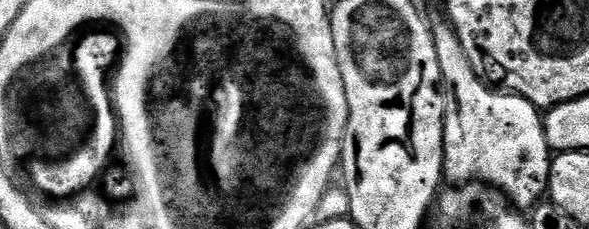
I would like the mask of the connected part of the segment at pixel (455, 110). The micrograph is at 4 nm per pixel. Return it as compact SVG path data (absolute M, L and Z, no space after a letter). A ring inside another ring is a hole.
M448 17L432 19L431 29L435 40L435 52L439 56L441 85L445 95L444 177L448 181L450 178L453 181L450 183L453 184L476 180L499 188L516 209L522 212L532 211L533 207L546 197L555 157L554 151L550 150L547 144L542 111L525 98L496 89L484 82L475 72L475 68L471 68L463 52L463 44L459 44L456 32L449 25Z

